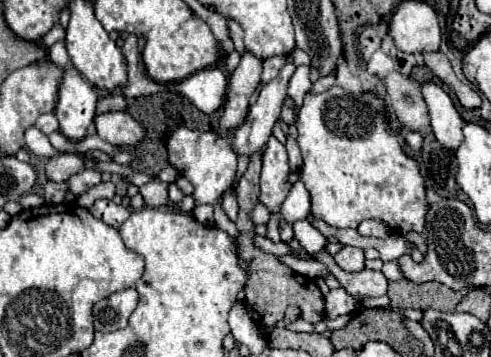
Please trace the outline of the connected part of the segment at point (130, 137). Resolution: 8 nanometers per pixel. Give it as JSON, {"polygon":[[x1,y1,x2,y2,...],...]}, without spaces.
{"polygon":[[115,111,115,113,103,113,95,117,97,133,101,139,115,147,125,147,125,145,137,145,139,141,145,139,145,125,137,119,133,119,125,111]]}

